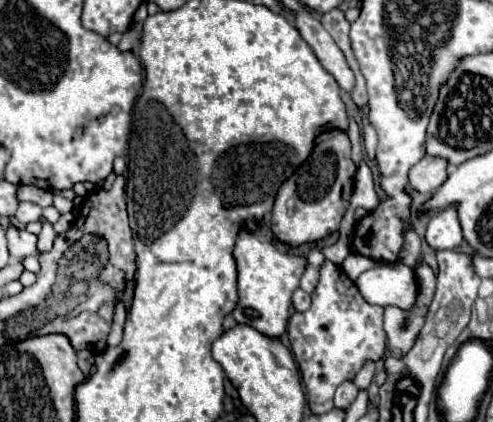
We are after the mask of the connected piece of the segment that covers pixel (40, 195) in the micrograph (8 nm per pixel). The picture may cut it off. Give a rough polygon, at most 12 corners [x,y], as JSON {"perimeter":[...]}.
{"perimeter":[[21,185],[19,201],[41,207],[53,203],[53,193],[41,187]]}

